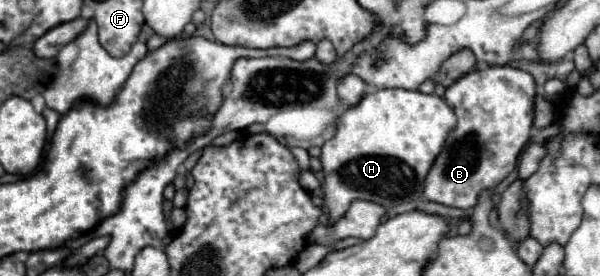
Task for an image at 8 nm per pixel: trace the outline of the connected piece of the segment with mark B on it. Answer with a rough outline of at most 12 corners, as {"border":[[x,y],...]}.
{"border":[[481,68],[449,86],[457,126],[425,198],[473,208],[531,138],[535,80]]}

